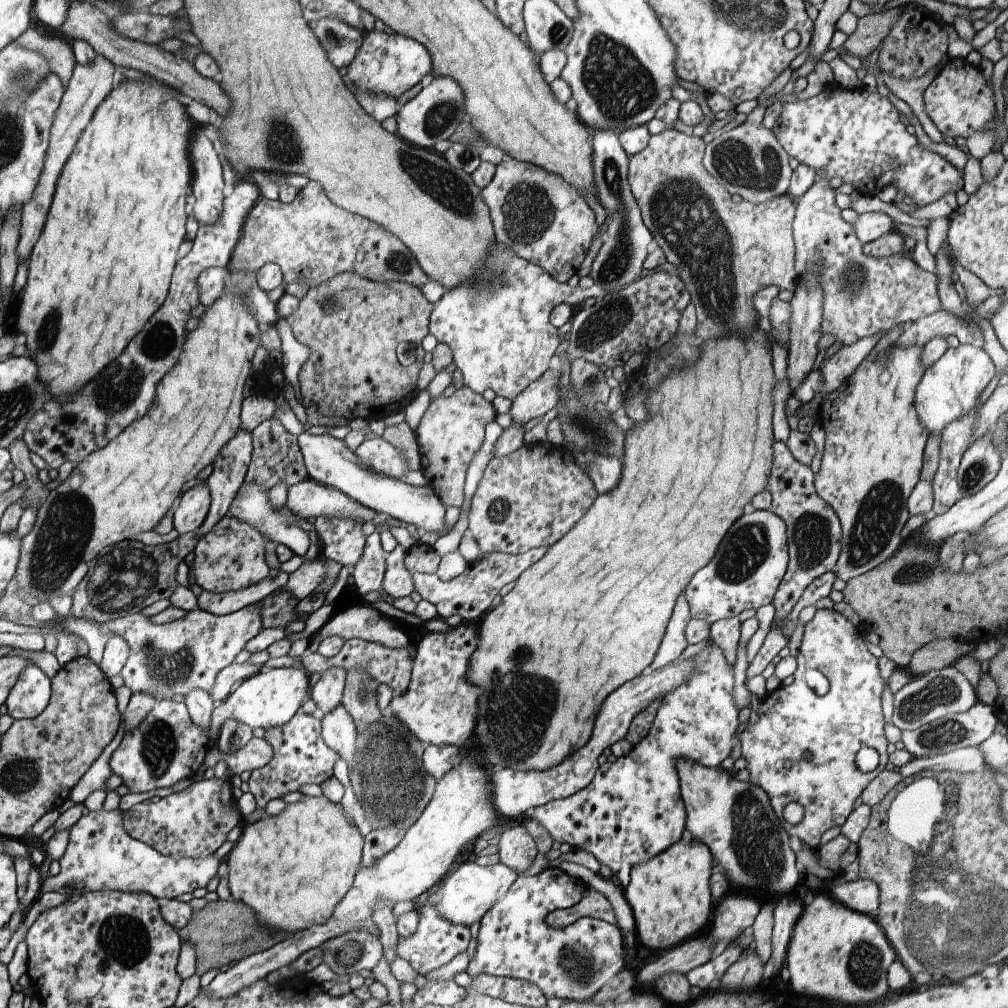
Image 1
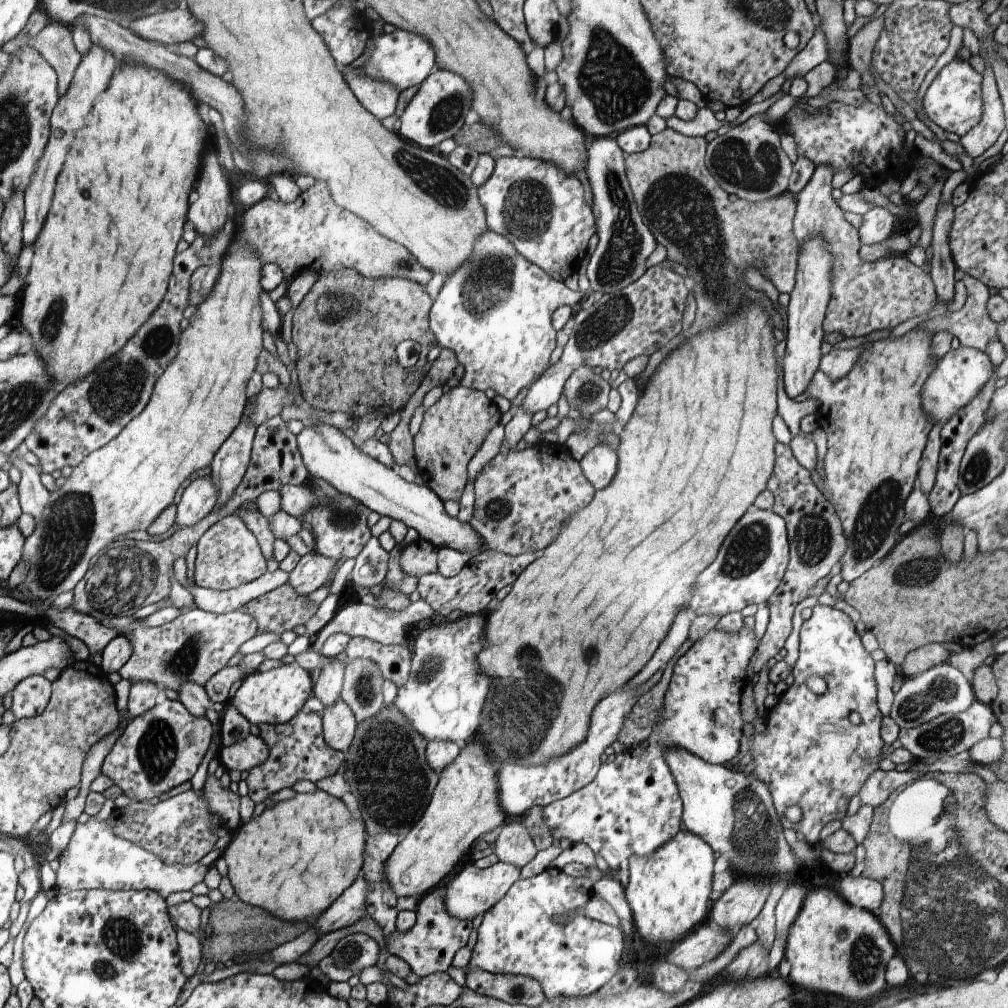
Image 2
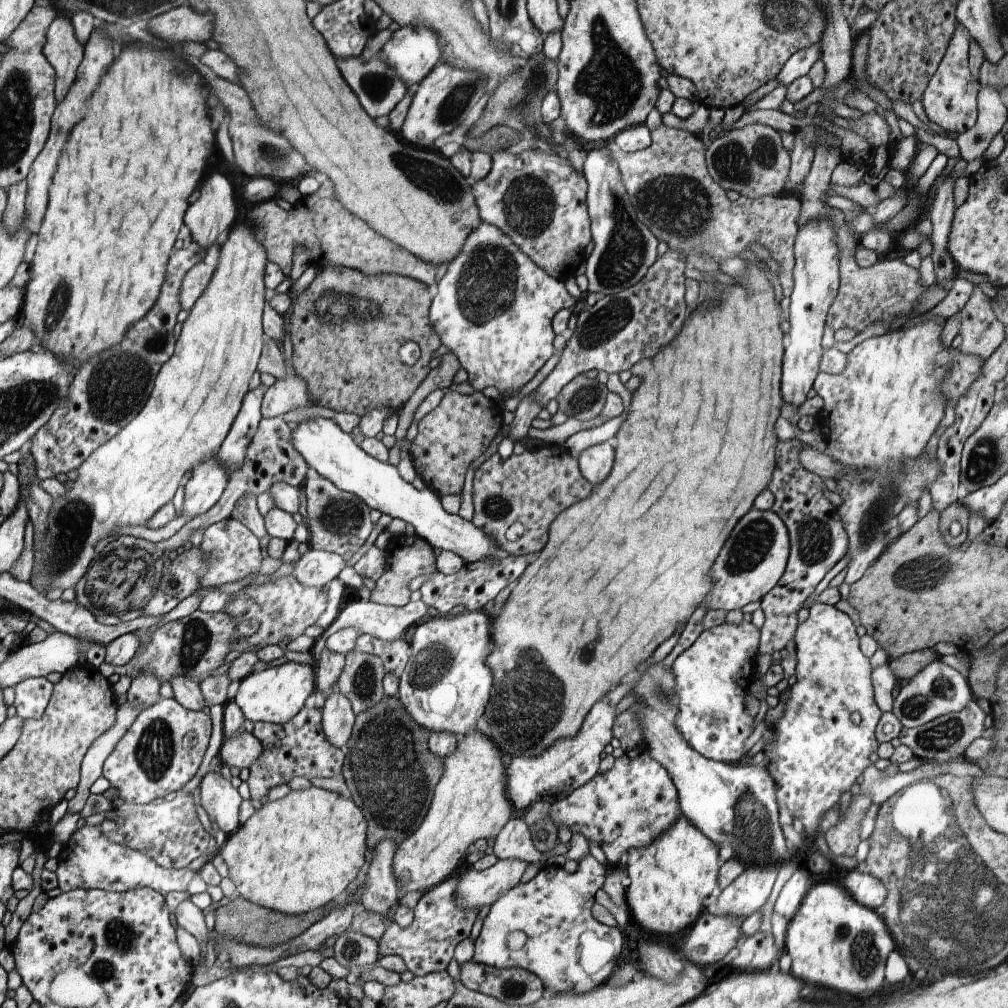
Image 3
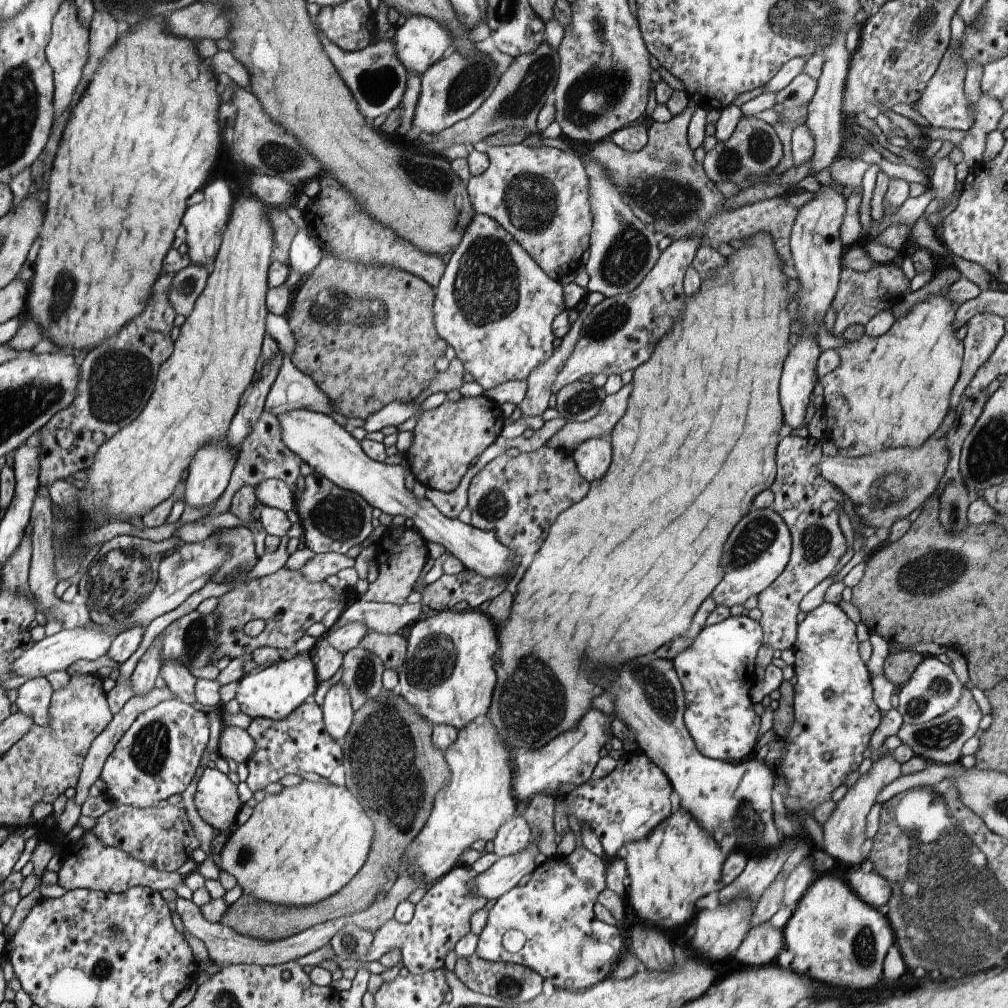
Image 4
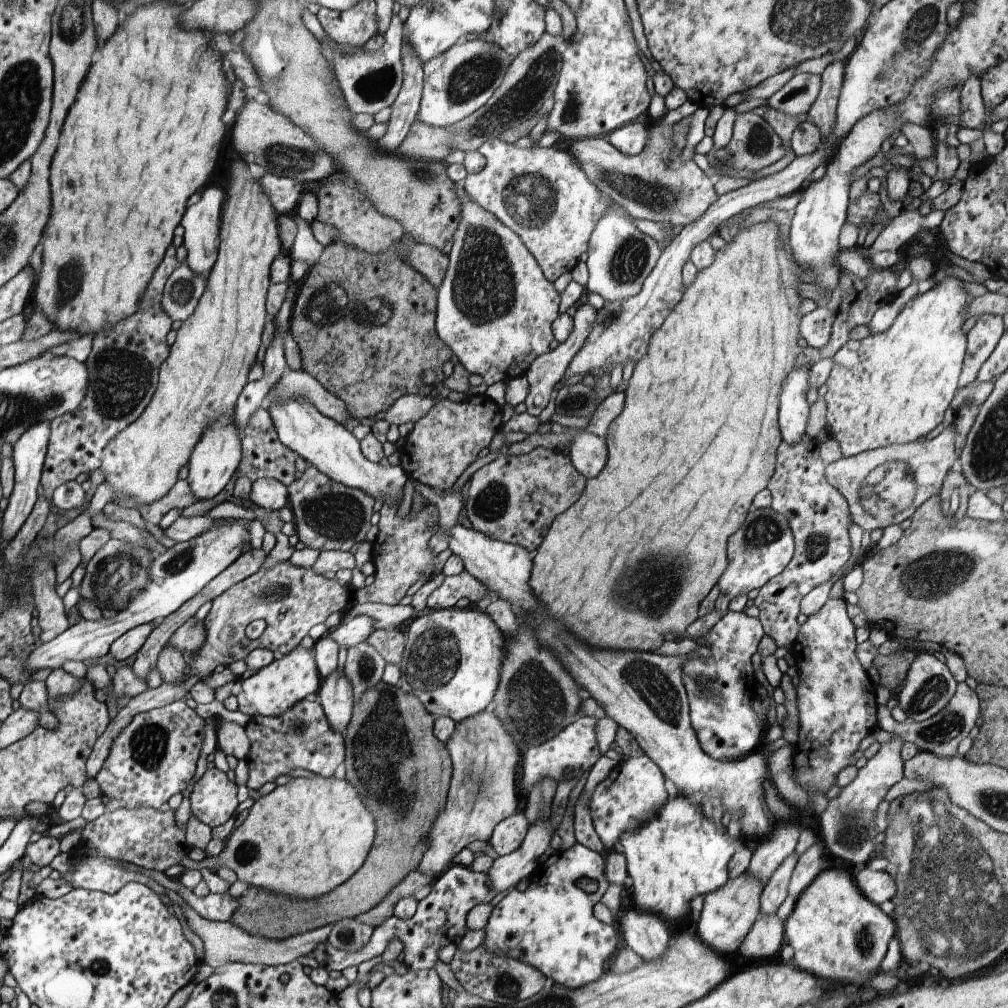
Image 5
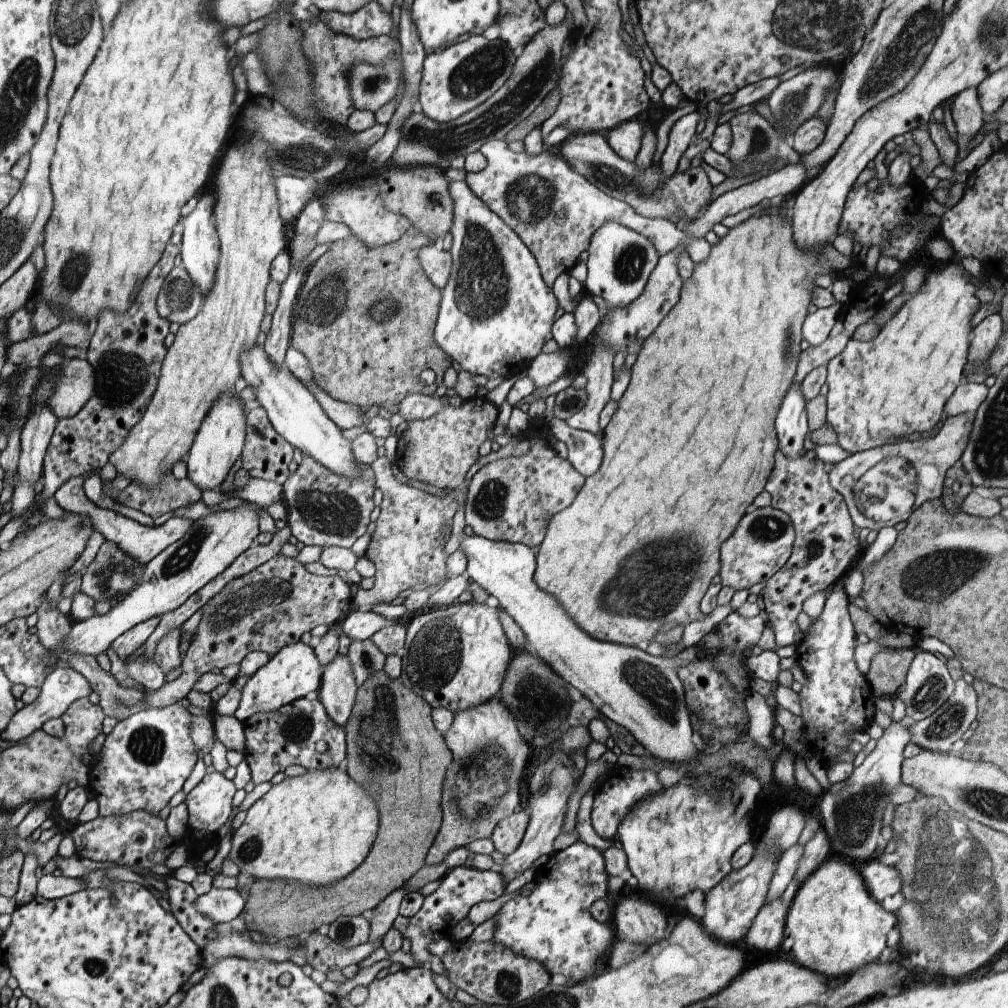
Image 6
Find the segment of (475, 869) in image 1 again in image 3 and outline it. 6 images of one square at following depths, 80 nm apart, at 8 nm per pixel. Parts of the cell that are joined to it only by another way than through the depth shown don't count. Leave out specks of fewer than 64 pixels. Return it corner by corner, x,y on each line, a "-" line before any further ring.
500,859
483,871
469,870
460,880
456,902
461,909
478,909
494,904
500,896
520,883
529,865
518,859

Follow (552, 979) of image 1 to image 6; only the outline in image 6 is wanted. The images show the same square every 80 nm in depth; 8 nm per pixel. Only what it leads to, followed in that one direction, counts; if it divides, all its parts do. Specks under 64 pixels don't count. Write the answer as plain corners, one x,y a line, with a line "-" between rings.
580,840
564,850
552,852
536,865
533,880
537,888
530,896
508,899
497,912
493,940
541,962
551,975
562,974
572,982
592,976
598,970
602,954
618,938
608,926
594,920
589,911
593,902
607,896
608,878
603,853

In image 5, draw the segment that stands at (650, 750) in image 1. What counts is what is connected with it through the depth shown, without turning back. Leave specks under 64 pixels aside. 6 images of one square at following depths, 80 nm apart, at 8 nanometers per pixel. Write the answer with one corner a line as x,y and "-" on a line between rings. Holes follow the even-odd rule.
728,611
720,621
703,637
706,638
706,648
711,648
712,657
690,660
683,666
682,680
689,700
689,715
692,728
696,731
702,750
714,760
736,760
750,752
754,752
763,743
763,724
752,708
752,699
756,694
757,680
752,668
752,654
757,652
760,639
765,635
762,621
759,617
750,617
744,611
-
646,754
623,758
608,777
596,787
590,800
591,817
596,834
605,848
614,850
620,835
639,830
648,819
655,816
668,800
666,782
660,767

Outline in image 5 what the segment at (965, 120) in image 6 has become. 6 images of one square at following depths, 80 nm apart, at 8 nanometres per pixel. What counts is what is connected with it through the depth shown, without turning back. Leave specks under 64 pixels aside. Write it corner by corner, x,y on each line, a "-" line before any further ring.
971,76
963,84
960,95
960,106
960,128
984,128
987,114
981,95
980,77

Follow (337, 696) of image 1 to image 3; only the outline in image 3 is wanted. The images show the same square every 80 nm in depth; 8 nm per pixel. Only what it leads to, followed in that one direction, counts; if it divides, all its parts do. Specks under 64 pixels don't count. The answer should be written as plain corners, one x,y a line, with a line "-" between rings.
328,648
320,652
320,660
316,669
316,691
322,692
325,698
330,698
338,687
338,678
344,670
345,654
330,652

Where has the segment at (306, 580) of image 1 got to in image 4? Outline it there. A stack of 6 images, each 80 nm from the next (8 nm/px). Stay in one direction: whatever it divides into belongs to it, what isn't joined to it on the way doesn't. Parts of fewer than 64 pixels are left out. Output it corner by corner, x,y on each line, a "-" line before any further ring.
328,551
326,553
315,553
313,557
300,569
300,572
309,580
322,582
328,576
337,574
344,568
354,566
354,559
346,553

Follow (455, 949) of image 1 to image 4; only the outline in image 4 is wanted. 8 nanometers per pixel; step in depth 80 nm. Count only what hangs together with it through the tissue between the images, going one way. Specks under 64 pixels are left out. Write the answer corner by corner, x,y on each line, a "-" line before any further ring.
458,864
436,882
428,885
427,893
415,904
413,919
406,924
398,922
395,918
385,922
373,933
372,944
363,960
379,960
390,952
390,949
398,947
404,966
412,974
421,975
444,968
446,954
455,950
458,940
471,931
472,913
484,908
488,901
477,895
473,889
477,875
472,867

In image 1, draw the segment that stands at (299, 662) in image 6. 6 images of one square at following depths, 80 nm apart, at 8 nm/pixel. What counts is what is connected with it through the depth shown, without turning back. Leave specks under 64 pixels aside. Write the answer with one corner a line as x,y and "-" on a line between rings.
271,668
264,669
258,674
244,680
240,688
228,694
222,704
214,708
210,725
213,735
218,734
222,724
228,718
236,718
246,726
253,728
283,727
296,712
305,704
304,698
308,694
308,676
298,668

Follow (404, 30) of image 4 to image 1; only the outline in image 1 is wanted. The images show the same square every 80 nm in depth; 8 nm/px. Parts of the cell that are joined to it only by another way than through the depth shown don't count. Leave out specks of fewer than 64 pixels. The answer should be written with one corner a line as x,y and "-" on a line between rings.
369,31
362,38
360,50
350,62
347,73
343,77
343,83
352,93
366,92
370,94
384,94
394,100
398,100
404,92
412,86
423,81
426,74
432,72
432,60
430,52
424,48
424,44
400,36
400,34
386,34
386,32

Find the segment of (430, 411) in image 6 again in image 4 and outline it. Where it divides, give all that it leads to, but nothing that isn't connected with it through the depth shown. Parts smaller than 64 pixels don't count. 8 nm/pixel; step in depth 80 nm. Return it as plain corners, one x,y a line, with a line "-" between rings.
394,401
388,403
377,413
365,419
366,424
363,427
367,432
376,432
382,430
384,426
400,426
408,418
420,414
422,403
418,401

